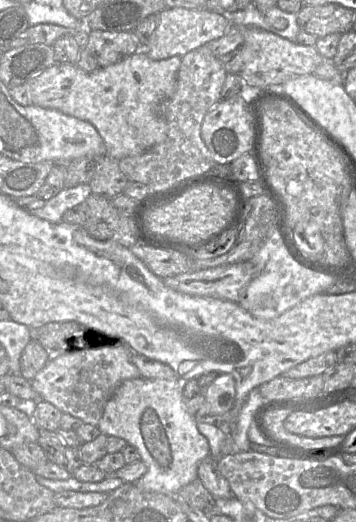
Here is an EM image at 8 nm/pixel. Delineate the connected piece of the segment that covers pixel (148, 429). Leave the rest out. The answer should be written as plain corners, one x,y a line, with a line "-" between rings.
143,377
126,380
106,403
100,419
98,428
102,434
122,438
138,450
147,472
135,484
144,492
176,496
182,487
198,478
199,464
210,455
208,440
198,431
197,420
186,409
181,385
180,379
179,382

